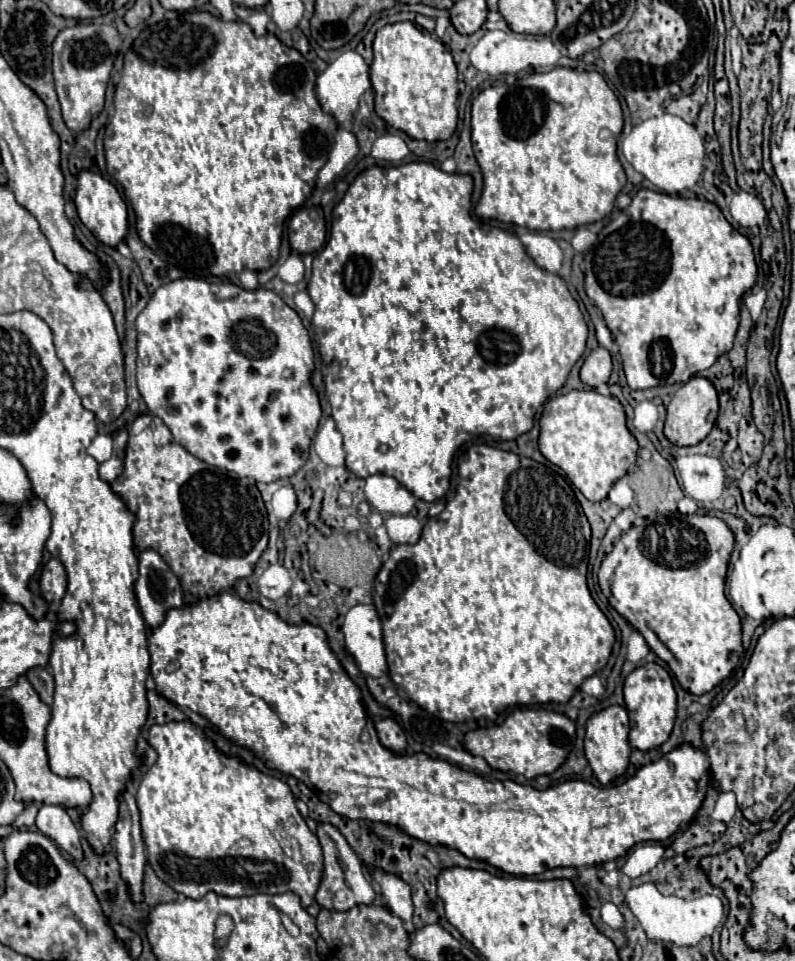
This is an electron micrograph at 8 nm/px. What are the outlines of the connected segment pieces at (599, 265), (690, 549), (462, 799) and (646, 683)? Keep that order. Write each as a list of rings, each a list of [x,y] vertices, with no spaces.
[[[639,189],[631,205],[599,233],[597,243],[585,255],[585,291],[601,309],[619,345],[631,389],[685,383],[709,369],[717,357],[733,347],[739,303],[755,281],[757,265],[749,239],[733,231],[715,203],[703,197],[671,197],[651,189]]]
[[[669,515],[669,517],[649,517],[645,523],[631,527],[621,539],[619,543],[615,543],[613,551],[603,559],[601,569],[599,569],[599,587],[603,591],[603,595],[609,599],[609,603],[615,607],[615,611],[619,615],[623,615],[647,641],[647,645],[651,647],[651,651],[663,659],[669,669],[673,671],[673,675],[677,677],[677,681],[681,683],[681,687],[693,695],[703,695],[707,691],[711,691],[715,685],[719,685],[739,663],[739,657],[743,654],[742,645],[742,625],[737,611],[731,607],[731,603],[725,597],[725,575],[727,575],[727,563],[729,563],[729,555],[733,551],[733,543],[735,537],[731,533],[731,529],[725,525],[725,521],[721,521],[719,517],[709,517],[709,515]]]
[[[217,593],[211,599],[203,599],[193,607],[181,607],[181,609],[173,609],[167,613],[165,621],[155,627],[149,635],[149,651],[151,651],[151,677],[155,681],[155,691],[163,697],[167,697],[169,701],[173,701],[179,707],[189,707],[191,711],[203,715],[205,719],[209,719],[215,727],[219,727],[219,731],[233,739],[235,743],[251,749],[257,757],[261,757],[271,769],[279,769],[285,775],[293,775],[295,779],[303,781],[305,785],[309,785],[311,789],[315,789],[315,793],[319,795],[321,801],[325,801],[335,813],[349,817],[349,819],[369,819],[369,821],[379,821],[379,823],[389,823],[389,825],[397,825],[399,829],[403,829],[405,833],[409,833],[411,837],[417,837],[421,841],[429,841],[431,845],[449,845],[457,851],[461,851],[465,857],[469,859],[479,859],[479,861],[487,861],[497,869],[503,869],[505,873],[511,875],[539,875],[547,869],[555,869],[555,867],[583,867],[583,865],[601,865],[607,861],[613,861],[617,857],[623,857],[633,845],[643,843],[643,841],[665,841],[669,839],[683,823],[689,823],[697,811],[701,809],[705,795],[707,795],[707,787],[711,783],[711,769],[709,769],[709,759],[707,755],[693,747],[691,743],[683,743],[679,747],[675,747],[673,751],[669,751],[667,755],[663,755],[659,761],[649,763],[645,767],[641,767],[629,781],[625,781],[623,785],[615,785],[615,787],[593,787],[591,783],[573,779],[573,781],[565,781],[553,787],[547,787],[543,791],[531,787],[531,785],[521,785],[515,783],[511,779],[499,781],[499,779],[485,779],[477,773],[459,769],[457,765],[451,765],[443,759],[433,759],[425,753],[411,753],[411,755],[399,755],[393,753],[391,749],[385,749],[381,745],[381,741],[377,739],[377,731],[375,727],[371,727],[371,719],[367,717],[363,699],[361,699],[361,689],[349,679],[349,675],[345,673],[345,669],[339,665],[339,659],[335,655],[335,651],[329,645],[329,637],[325,633],[323,627],[315,627],[315,625],[287,625],[285,621],[281,621],[273,611],[263,609],[257,603],[249,603],[243,601],[241,597],[233,595],[233,593]]]
[[[647,663],[643,667],[637,667],[633,673],[629,673],[623,691],[625,691],[625,707],[631,719],[629,743],[639,751],[649,751],[663,745],[671,735],[675,723],[675,711],[677,711],[677,695],[673,689],[671,675],[661,665]]]

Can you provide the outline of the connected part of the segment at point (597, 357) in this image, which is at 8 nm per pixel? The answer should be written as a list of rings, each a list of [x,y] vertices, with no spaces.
[[[599,347],[589,353],[581,367],[581,381],[589,387],[597,387],[601,383],[607,383],[611,375],[611,355],[607,349]]]

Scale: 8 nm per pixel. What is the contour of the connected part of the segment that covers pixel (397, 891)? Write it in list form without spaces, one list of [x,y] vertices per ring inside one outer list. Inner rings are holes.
[[[371,873],[371,877],[387,900],[387,909],[401,921],[411,921],[413,902],[409,883],[392,873]]]

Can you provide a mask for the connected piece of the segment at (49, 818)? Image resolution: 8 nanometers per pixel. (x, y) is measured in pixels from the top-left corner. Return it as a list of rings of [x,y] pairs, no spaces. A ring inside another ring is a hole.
[[[57,805],[41,807],[35,823],[43,835],[47,835],[51,841],[55,841],[75,861],[83,861],[85,855],[81,849],[81,835],[63,807],[57,807]]]

